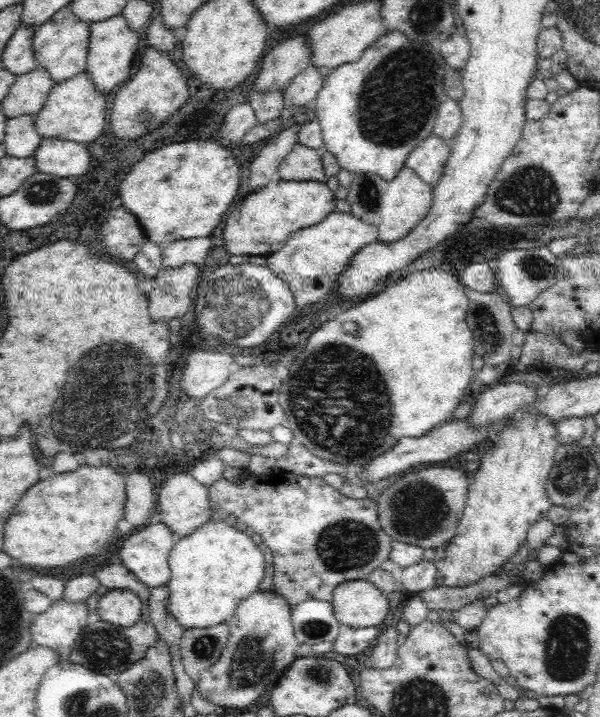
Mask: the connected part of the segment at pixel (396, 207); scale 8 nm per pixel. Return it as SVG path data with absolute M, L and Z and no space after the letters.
M406 166L390 182L376 173L355 172L346 199L354 216L377 228L378 240L392 242L406 236L428 214L433 201L433 186L425 184L412 168Z

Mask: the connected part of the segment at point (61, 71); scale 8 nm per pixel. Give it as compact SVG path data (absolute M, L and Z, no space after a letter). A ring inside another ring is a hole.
M70 5L61 8L48 22L37 27L34 49L40 68L46 68L55 84L69 80L84 72L90 45L90 22L83 21Z

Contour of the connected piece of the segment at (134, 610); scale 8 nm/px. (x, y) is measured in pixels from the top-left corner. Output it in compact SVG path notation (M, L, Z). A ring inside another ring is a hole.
M110 590L102 596L96 609L96 618L128 628L140 622L146 604L130 590Z

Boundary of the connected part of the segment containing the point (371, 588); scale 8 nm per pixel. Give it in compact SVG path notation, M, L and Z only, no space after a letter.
M347 580L335 589L331 604L341 625L350 628L382 627L390 602L372 581Z

